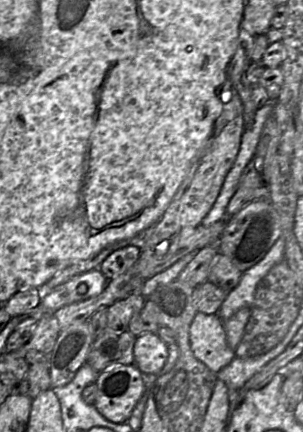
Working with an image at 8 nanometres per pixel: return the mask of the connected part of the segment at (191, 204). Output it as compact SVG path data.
M240 28L234 54L227 66L226 79L219 91L222 109L214 123L213 132L201 154L179 185L162 217L153 226L138 234L141 238L138 260L125 273L109 280L104 291L98 296L67 304L55 311L53 316L57 319L60 330L68 327L75 320L90 320L90 317L101 307L109 307L117 300L123 300L131 294L139 294L147 279L192 252L192 248L188 248L188 236L194 234L195 229L201 225L202 220L212 208L225 176L237 156L241 137L245 130L244 107L236 87L238 83L249 87L246 71L251 63L250 56L255 37Z

